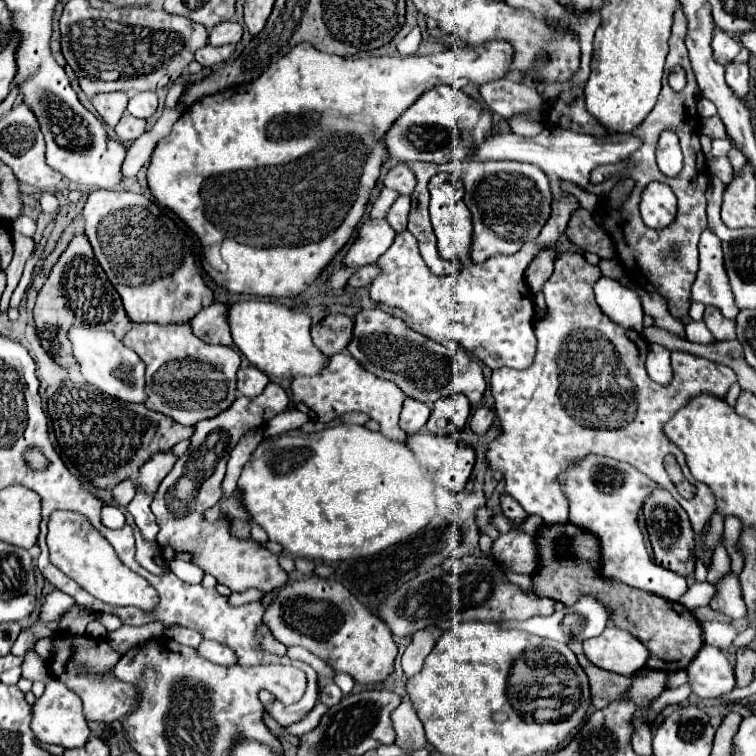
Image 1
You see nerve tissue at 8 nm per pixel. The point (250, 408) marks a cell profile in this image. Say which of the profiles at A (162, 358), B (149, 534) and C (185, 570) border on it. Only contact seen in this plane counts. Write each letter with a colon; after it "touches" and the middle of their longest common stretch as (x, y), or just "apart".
A: touches (219, 413)
B: touches (155, 521)
C: touches (189, 561)

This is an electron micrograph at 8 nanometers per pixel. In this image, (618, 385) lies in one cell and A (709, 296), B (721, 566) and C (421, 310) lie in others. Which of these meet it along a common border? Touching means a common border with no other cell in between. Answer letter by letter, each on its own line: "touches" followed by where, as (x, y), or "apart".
A: apart
B: touches (706, 574)
C: touches (534, 356)

